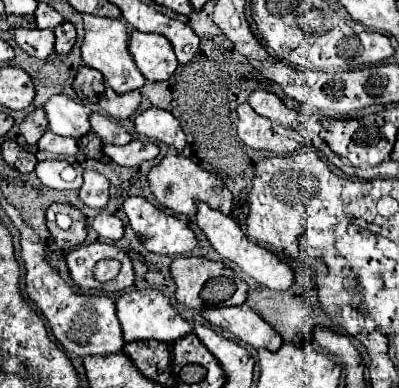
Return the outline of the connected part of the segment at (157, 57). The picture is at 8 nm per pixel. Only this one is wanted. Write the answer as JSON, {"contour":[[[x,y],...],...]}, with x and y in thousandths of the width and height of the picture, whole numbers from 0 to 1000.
{"contour":[[[336,77],[326,88],[326,139],[376,211],[421,206],[446,170],[431,113],[406,88],[356,88]]]}

